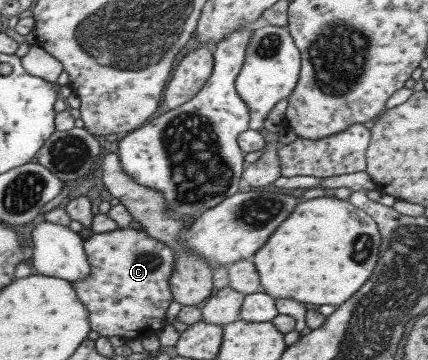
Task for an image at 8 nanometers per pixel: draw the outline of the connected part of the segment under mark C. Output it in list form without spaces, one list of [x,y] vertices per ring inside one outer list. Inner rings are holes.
[[[126,227],[92,233],[83,239],[83,251],[89,264],[89,275],[71,285],[87,310],[90,330],[99,336],[135,340],[157,334],[167,325],[164,314],[170,300],[166,300],[166,292],[175,262],[170,247],[142,230]]]

